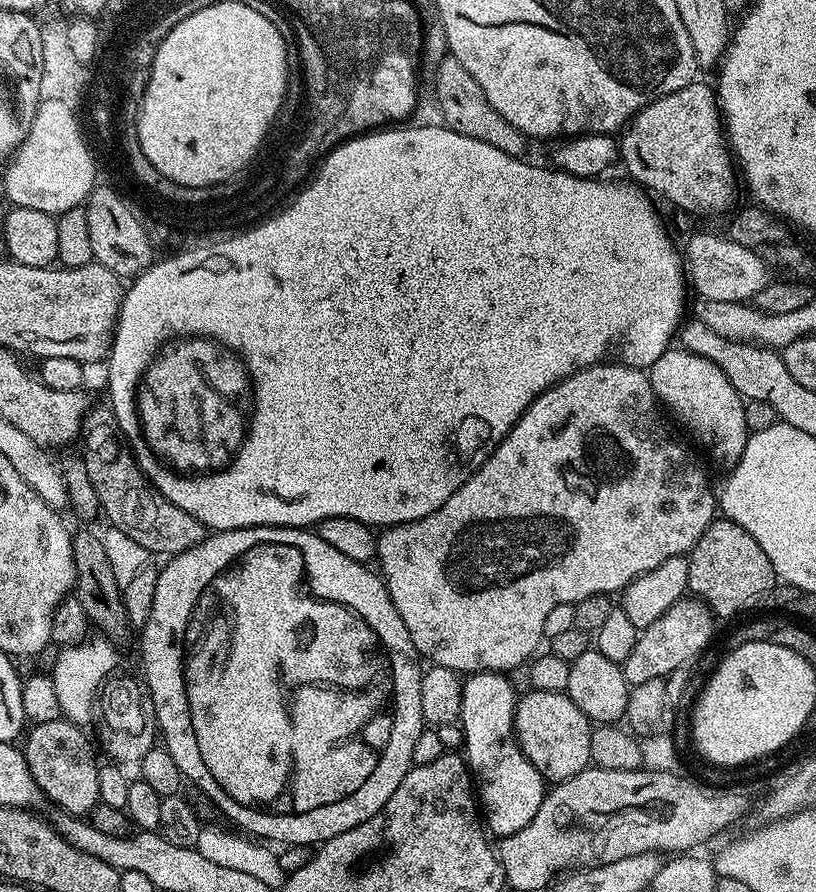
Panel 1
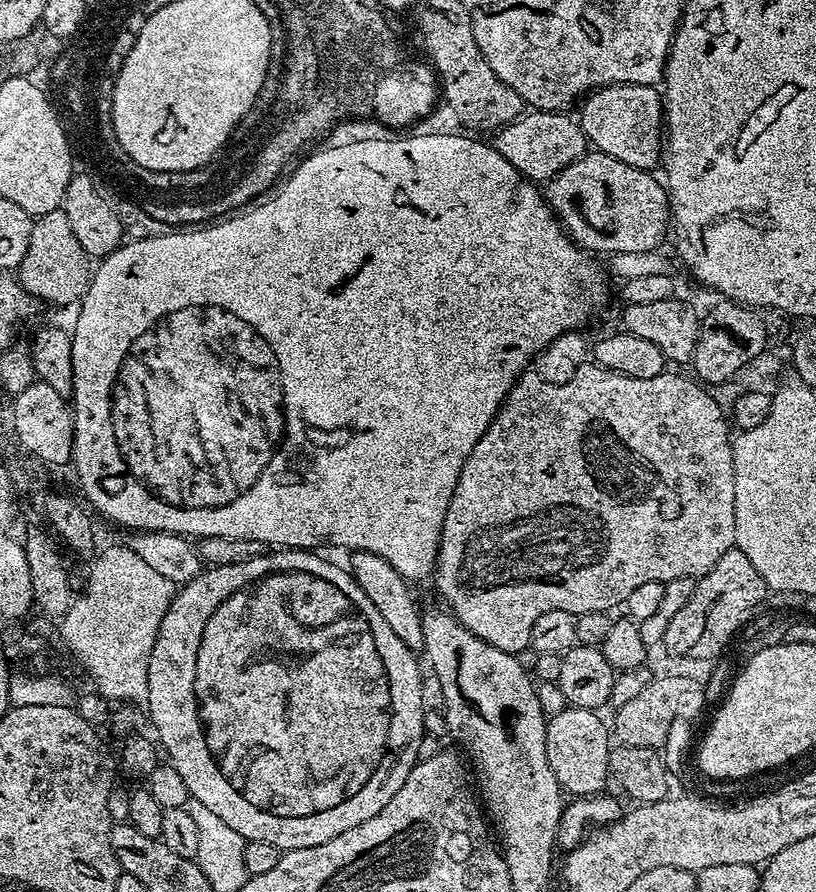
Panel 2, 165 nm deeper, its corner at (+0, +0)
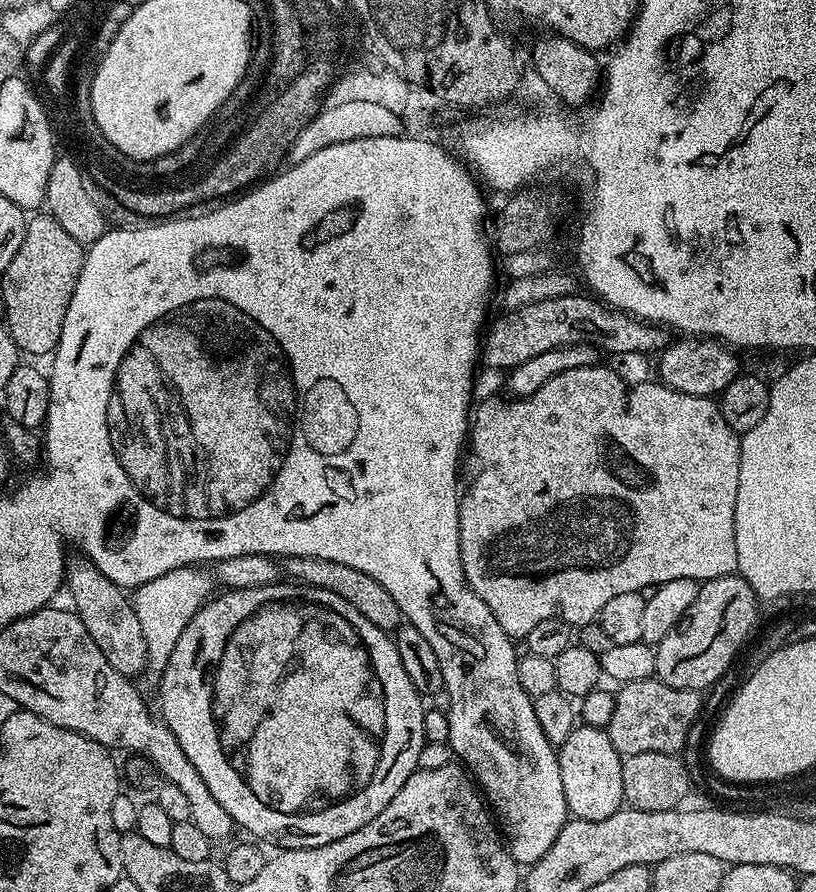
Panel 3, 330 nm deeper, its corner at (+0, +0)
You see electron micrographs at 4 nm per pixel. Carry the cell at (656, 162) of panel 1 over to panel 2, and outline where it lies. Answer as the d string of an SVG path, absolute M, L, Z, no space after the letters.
M607 84L605 88L597 88L583 97L582 103L579 105L580 116L578 115L578 123L584 132L584 137L587 138L589 145L595 151L605 152L613 158L618 158L619 162L626 162L629 166L634 166L643 169L655 169L661 163L662 149L666 144L666 117L664 114L664 97L659 87L650 84Z

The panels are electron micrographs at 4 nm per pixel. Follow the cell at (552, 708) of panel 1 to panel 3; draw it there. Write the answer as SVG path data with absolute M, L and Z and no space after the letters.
M576 726L569 737L558 745L558 770L562 774L562 790L566 794L566 806L577 820L598 822L610 818L625 803L622 790L621 754L614 750L607 731L602 728Z

